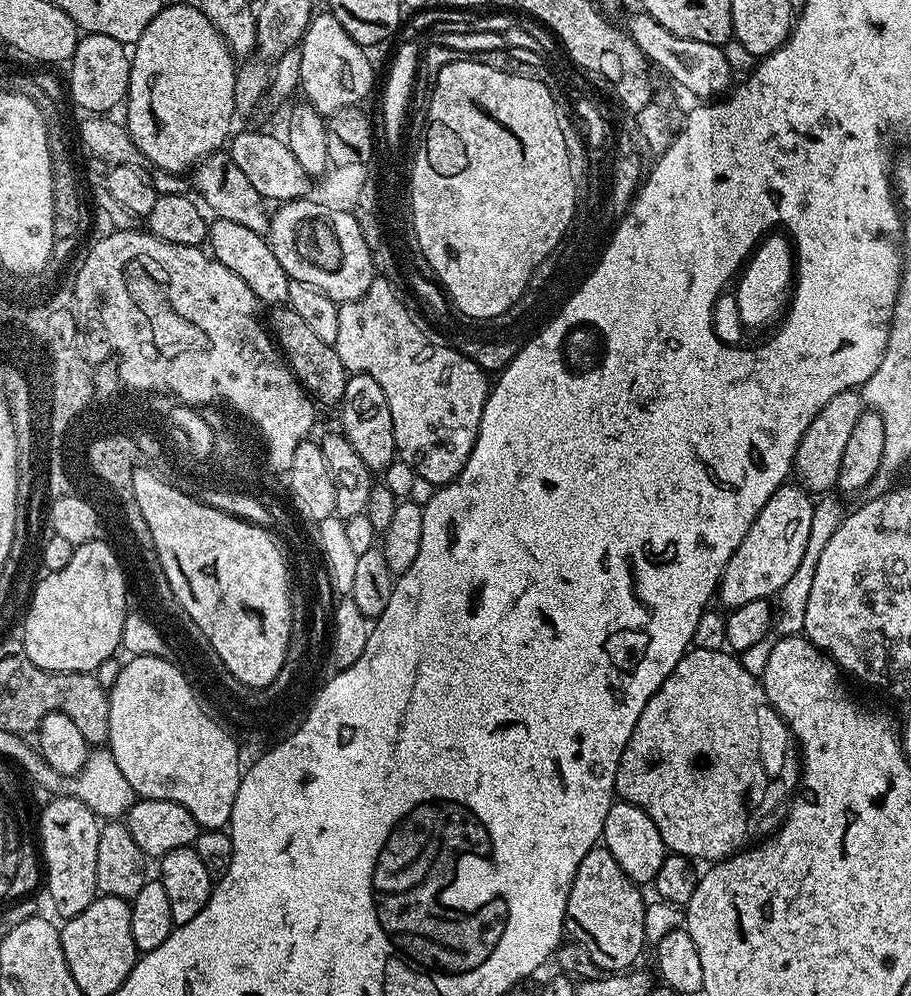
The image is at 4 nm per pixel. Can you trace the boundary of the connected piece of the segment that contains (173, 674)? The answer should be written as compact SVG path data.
M133 656L120 666L118 682L108 689L110 710L110 734L107 751L111 752L118 770L126 774L126 782L145 800L169 800L178 802L194 814L201 829L223 829L231 821L234 798L242 775L242 748L232 741L224 724L209 723L201 716L199 708L188 690L189 683L179 666L164 656Z

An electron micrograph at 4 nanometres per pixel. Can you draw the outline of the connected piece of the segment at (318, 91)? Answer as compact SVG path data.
M321 10L313 15L298 47L302 54L299 91L321 116L327 118L343 108L355 108L371 94L372 64L364 53L365 45L354 42L331 12Z

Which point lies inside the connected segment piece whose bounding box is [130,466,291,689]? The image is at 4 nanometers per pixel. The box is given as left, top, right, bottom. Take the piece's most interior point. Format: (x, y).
(221, 568)

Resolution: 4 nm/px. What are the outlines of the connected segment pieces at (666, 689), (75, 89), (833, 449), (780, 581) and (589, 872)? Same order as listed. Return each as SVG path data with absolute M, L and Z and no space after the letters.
M696 648L685 652L684 657L674 666L674 670L662 682L662 686L646 702L642 714L638 718L638 726L634 726L634 734L626 746L620 759L616 775L616 796L625 804L633 804L648 815L650 822L658 826L658 834L662 834L662 842L669 853L695 858L697 861L719 862L726 860L745 848L755 845L761 838L767 838L784 823L794 793L800 783L800 757L798 745L788 729L788 724L776 713L768 702L763 683L757 673L746 670L746 666L731 651L719 652L716 648Z
M93 32L81 35L79 39L76 41L76 49L74 50L74 54L72 55L70 63L67 65L68 68L68 88L66 84L66 92L69 96L72 95L72 100L74 103L77 104L78 107L81 108L82 111L84 111L84 114L108 114L111 112L108 112L111 110L111 108L116 108L125 103L126 97L128 95L128 83L130 82L130 66L132 65L131 59L130 59L130 52L125 45L120 44L117 42L114 38L110 38L110 34L94 34Z
M852 389L836 394L826 406L815 416L814 421L807 427L802 436L798 450L795 452L793 464L795 475L798 474L799 483L812 494L824 494L831 491L836 485L839 476L842 457L856 421L864 411L864 405L859 391Z
M785 482L768 499L766 506L762 506L746 538L742 538L742 546L738 546L720 576L718 600L725 604L726 609L733 610L755 600L775 597L786 582L794 578L794 570L798 570L802 554L806 554L813 505L813 497L799 483Z
M603 846L591 848L578 862L578 870L574 874L574 882L570 886L570 894L566 902L566 914L564 915L564 930L574 943L578 943L590 954L590 958L597 963L604 974L620 974L631 969L632 964L640 956L640 951L646 948L644 939L644 909L646 899L641 889L629 876L614 862L614 854Z

